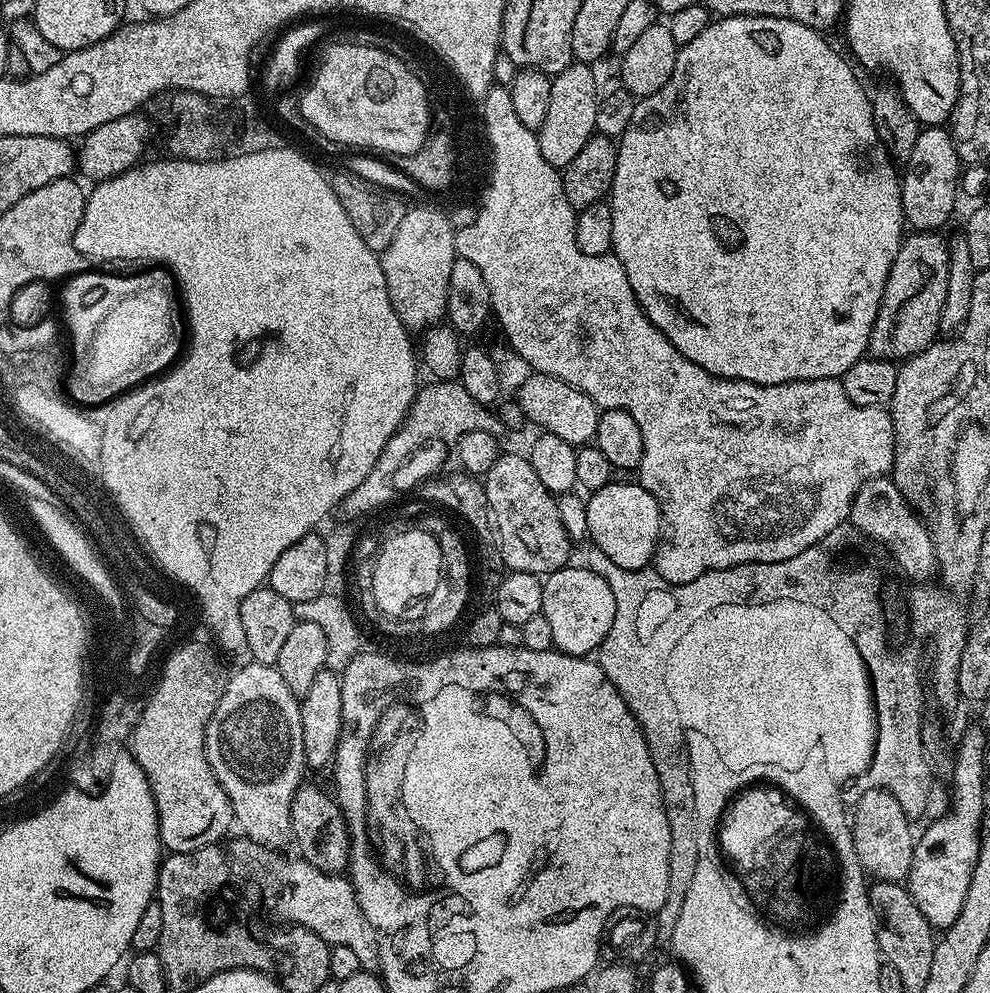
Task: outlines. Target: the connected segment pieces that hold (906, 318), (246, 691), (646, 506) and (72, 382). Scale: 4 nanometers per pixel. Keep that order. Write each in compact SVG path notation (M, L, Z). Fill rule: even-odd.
M913 231L900 245L894 258L894 266L890 266L890 274L886 278L886 286L882 290L882 302L868 339L868 352L875 359L903 362L909 356L917 356L929 344L937 339L940 332L943 303L946 302L948 246L949 241L940 237L939 231Z
M253 662L237 667L235 671L229 675L224 686L222 698L218 702L218 706L214 710L210 722L206 726L204 749L206 750L206 758L218 778L218 782L222 786L222 790L226 790L226 794L230 798L230 806L232 807L235 823L238 825L238 828L240 824L241 830L244 831L241 833L243 833L247 839L269 850L277 850L276 848L282 847L284 843L289 843L292 834L290 802L294 802L294 794L300 789L300 785L305 779L304 772L306 773L304 747L302 746L302 714L300 713L300 700L292 693L290 686L286 686L286 682L282 682L282 674L278 674L278 670L275 666Z
M613 482L591 493L586 501L588 536L596 543L595 547L599 552L606 554L610 562L614 562L614 566L622 566L622 570L645 571L653 563L656 547L660 545L662 539L662 517L654 494L650 494L650 490L643 488L639 482L632 484Z
M85 270L79 276L65 279L62 290L59 289L58 308L64 311L62 324L65 329L68 327L68 336L72 339L66 393L68 400L77 405L104 404L167 372L177 363L182 344L180 348L180 340L176 337L176 304L168 292L175 293L178 285L167 270L144 271L148 272L140 272L137 276L103 276L100 272Z

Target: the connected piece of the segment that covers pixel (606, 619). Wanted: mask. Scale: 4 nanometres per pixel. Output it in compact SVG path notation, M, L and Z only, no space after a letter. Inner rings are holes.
M569 566L543 577L541 613L550 622L550 634L554 634L554 649L567 656L587 657L595 653L600 643L614 626L614 590L598 574L586 566Z

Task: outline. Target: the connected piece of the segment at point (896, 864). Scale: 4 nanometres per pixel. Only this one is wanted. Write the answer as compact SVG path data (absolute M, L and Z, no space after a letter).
M884 788L860 792L858 798L860 801L856 804L856 816L854 812L850 820L858 862L862 862L865 873L876 880L907 881L908 871L912 868L914 831L898 798Z

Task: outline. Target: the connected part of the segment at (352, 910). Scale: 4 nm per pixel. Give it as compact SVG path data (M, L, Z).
M302 858L295 859L277 859L274 864L276 884L280 887L280 912L285 916L285 921L314 930L314 934L318 934L318 938L330 946L337 944L354 950L363 971L379 973L380 942L370 922L364 920L351 879L344 874L329 874L318 870Z

